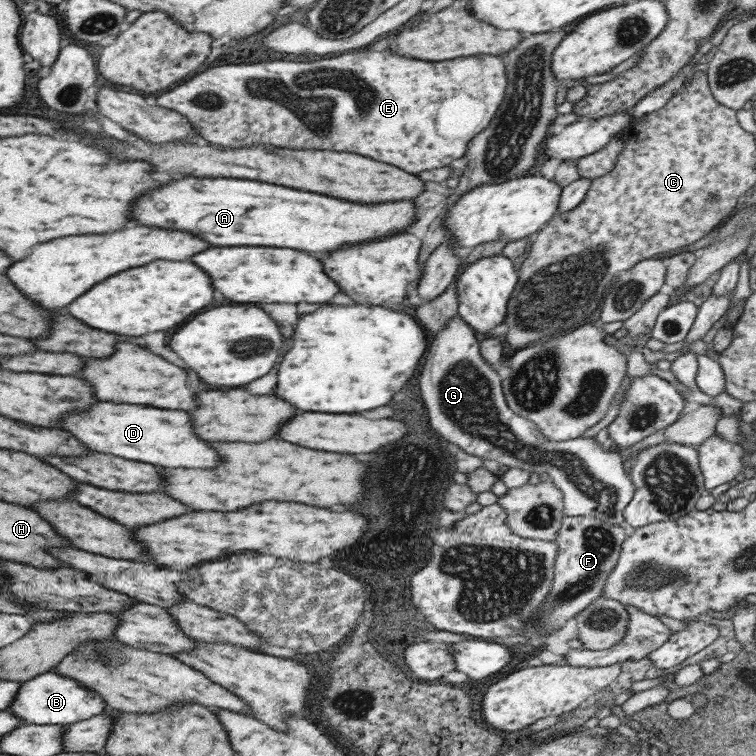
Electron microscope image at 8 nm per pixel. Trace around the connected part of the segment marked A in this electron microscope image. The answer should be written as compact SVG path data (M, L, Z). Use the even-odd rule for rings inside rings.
M187 177L137 198L133 220L146 227L187 231L210 246L291 248L331 252L342 246L403 232L415 218L414 202L350 203L256 180Z

